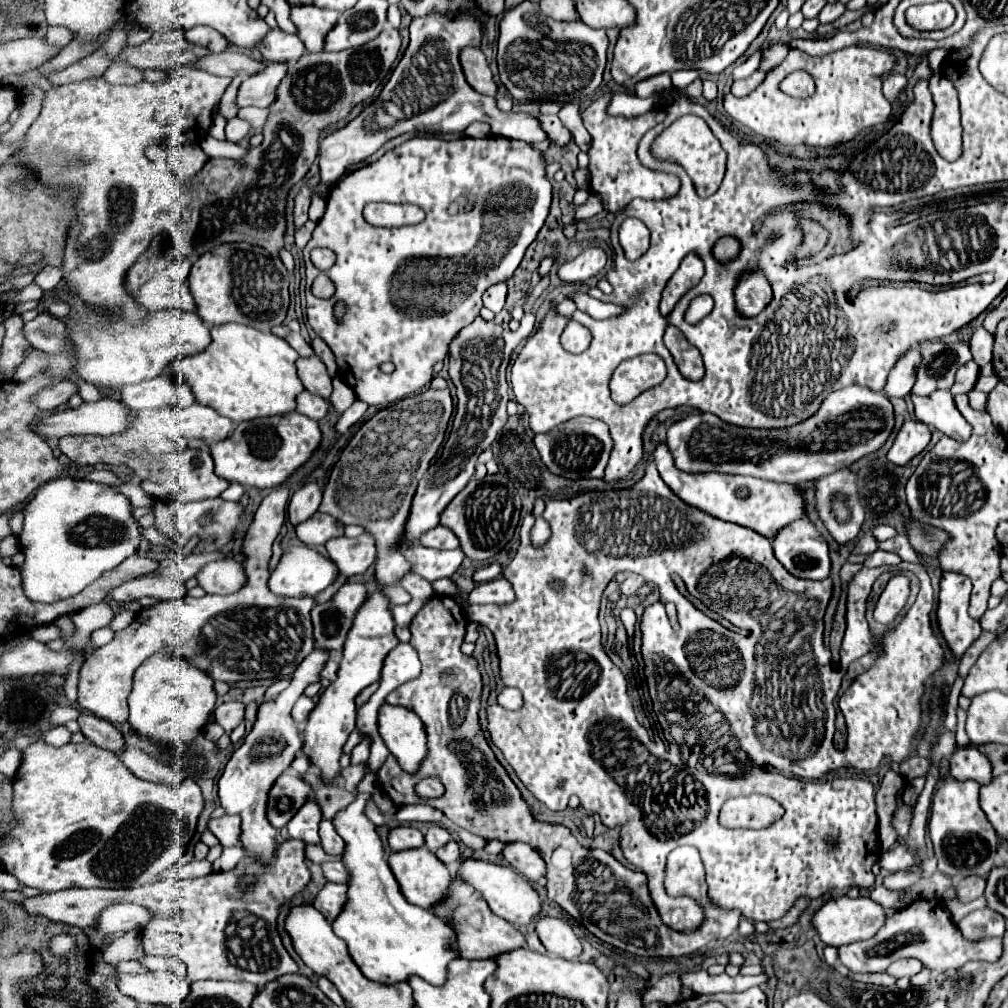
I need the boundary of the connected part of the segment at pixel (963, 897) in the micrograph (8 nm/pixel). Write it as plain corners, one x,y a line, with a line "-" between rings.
967,876
957,884
957,896
961,902
969,902
975,900
979,896
983,896
985,892
985,884
987,880
983,876

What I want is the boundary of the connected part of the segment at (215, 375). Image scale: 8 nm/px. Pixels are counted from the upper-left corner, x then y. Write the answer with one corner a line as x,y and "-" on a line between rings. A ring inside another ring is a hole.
221,324
211,328
209,348
175,360
169,370
191,388
197,404
215,408
217,414
229,420
243,422
295,410
295,396
303,390
295,370
297,358
299,354
271,332
243,324

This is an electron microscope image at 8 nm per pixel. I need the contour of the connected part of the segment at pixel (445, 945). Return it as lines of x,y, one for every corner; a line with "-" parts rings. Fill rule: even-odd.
361,794
345,810
339,810
333,820
337,834
345,840
343,864
349,874
347,902
333,922
333,932
345,940
349,956
369,980
393,984
417,974
429,984
441,986
447,964
457,958
457,950
453,948
455,934
441,918
409,904
401,894
387,860
383,860
383,846
375,824
363,814
369,800
369,794

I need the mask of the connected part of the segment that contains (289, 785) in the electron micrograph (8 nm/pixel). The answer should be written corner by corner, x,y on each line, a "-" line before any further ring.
283,772
269,790
269,802
267,802
269,822
275,828
283,828
303,806
309,792
311,788
297,774

